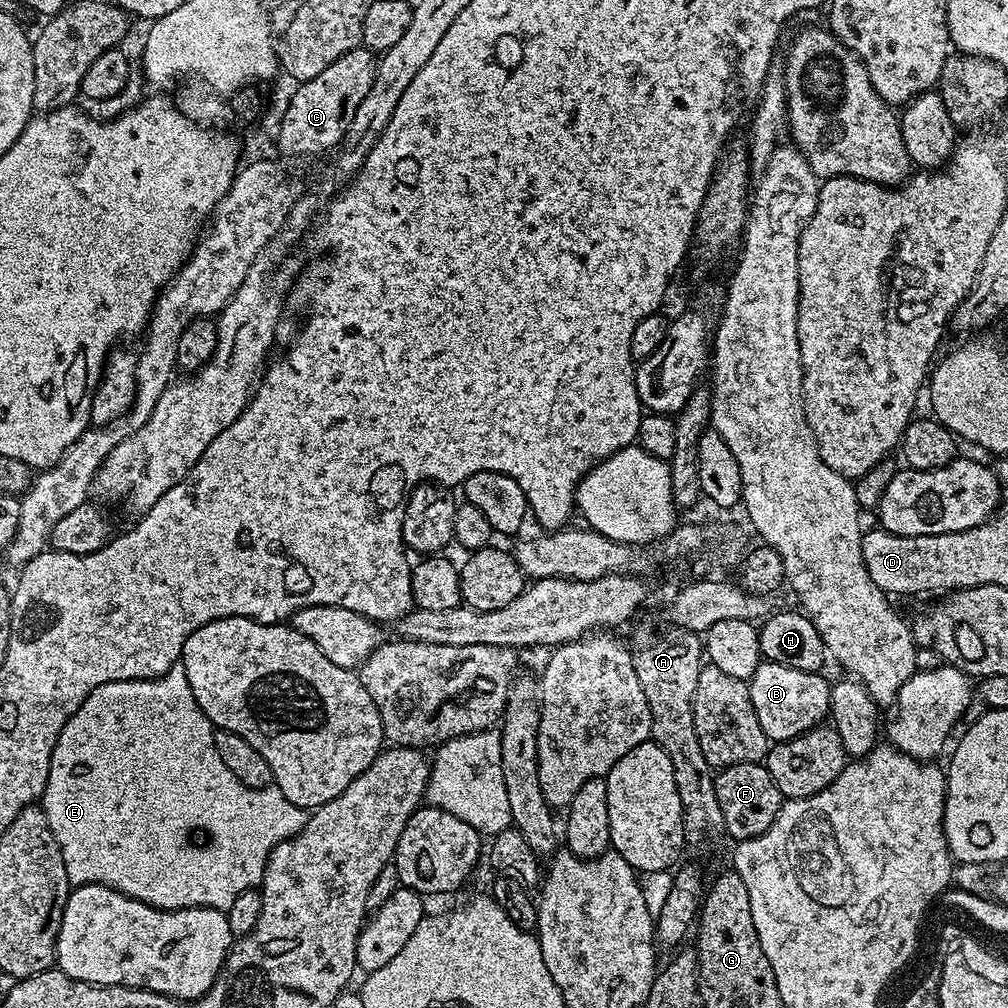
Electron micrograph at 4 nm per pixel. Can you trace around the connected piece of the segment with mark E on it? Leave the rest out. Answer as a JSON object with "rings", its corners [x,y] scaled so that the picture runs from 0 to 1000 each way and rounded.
{"rings":[[[180,658],[175,659],[156,675],[105,677],[91,686],[89,692],[85,692],[85,696],[77,700],[77,704],[65,716],[65,720],[62,720],[62,728],[58,728],[56,739],[52,742],[42,801],[50,815],[50,823],[62,843],[62,855],[65,855],[68,878],[100,877],[166,905],[178,901],[225,903],[231,897],[232,891],[236,891],[236,887],[249,881],[257,882],[262,876],[264,855],[272,839],[288,829],[296,828],[307,811],[307,807],[292,800],[292,796],[288,796],[278,782],[249,782],[236,776],[236,772],[228,768],[224,756],[220,756],[220,751],[216,749],[212,720],[194,698],[192,685],[188,685],[188,673],[185,673],[185,665]]]}

